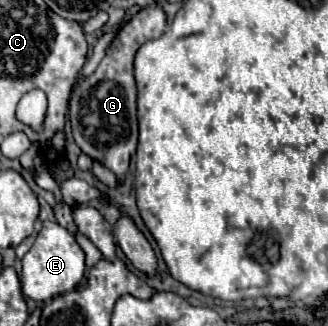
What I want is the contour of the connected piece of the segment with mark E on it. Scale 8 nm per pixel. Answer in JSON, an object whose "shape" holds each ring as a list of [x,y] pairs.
{"shape":[[[42,222],[42,228],[32,244],[32,248],[22,258],[22,292],[24,296],[44,302],[58,294],[74,290],[86,272],[84,252],[74,240],[74,236],[62,228],[58,222]]]}

